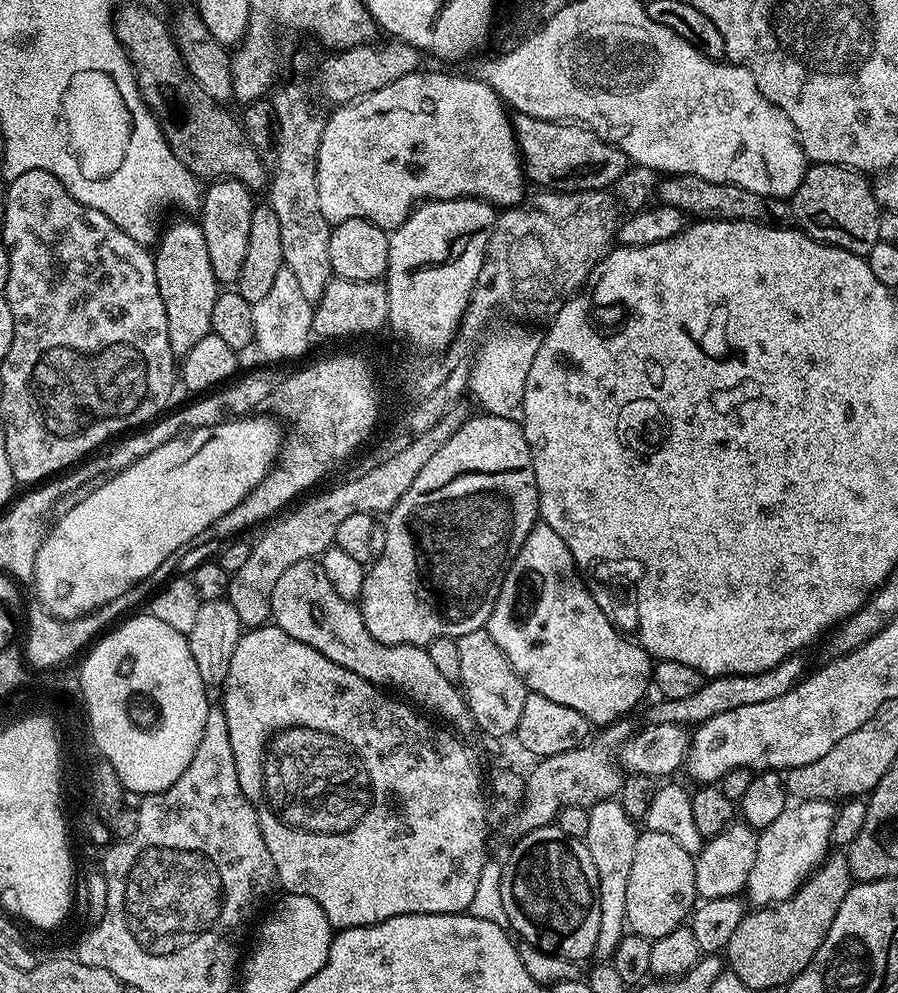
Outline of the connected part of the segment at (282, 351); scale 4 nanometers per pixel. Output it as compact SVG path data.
M290 269L278 270L270 291L257 304L252 305L254 314L255 347L260 347L264 356L272 360L296 360L308 348L308 339L313 339L313 304L302 295L298 277Z

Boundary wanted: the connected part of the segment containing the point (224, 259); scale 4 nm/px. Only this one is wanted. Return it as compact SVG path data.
M213 179L203 189L198 223L206 238L206 254L210 254L210 270L214 270L217 285L232 286L242 274L246 249L250 246L250 218L254 207L254 192L240 181Z

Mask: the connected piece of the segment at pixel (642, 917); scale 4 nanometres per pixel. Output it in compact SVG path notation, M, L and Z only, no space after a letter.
M641 831L634 842L634 862L630 865L630 882L626 885L626 924L637 936L645 936L650 941L670 934L670 930L681 927L691 917L698 897L694 886L696 861L693 853L682 850L674 838L667 834Z

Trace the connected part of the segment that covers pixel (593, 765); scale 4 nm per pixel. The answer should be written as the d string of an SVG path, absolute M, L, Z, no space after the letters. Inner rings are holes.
M627 719L601 727L600 732L566 754L554 754L535 761L532 773L527 773L524 800L514 815L517 833L533 832L535 828L547 828L566 806L582 806L589 809L603 800L613 799L619 793L625 773L620 767L620 747L633 735L634 728Z

